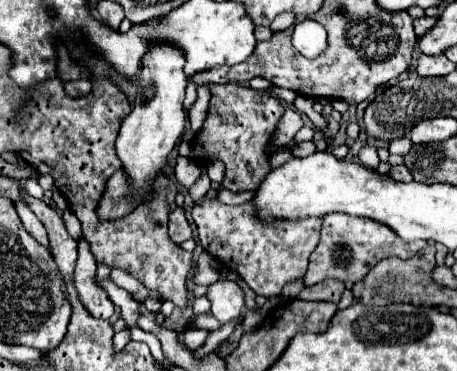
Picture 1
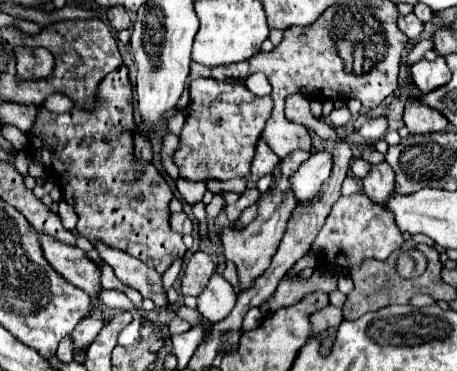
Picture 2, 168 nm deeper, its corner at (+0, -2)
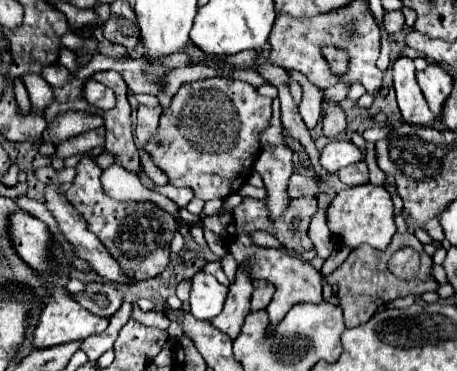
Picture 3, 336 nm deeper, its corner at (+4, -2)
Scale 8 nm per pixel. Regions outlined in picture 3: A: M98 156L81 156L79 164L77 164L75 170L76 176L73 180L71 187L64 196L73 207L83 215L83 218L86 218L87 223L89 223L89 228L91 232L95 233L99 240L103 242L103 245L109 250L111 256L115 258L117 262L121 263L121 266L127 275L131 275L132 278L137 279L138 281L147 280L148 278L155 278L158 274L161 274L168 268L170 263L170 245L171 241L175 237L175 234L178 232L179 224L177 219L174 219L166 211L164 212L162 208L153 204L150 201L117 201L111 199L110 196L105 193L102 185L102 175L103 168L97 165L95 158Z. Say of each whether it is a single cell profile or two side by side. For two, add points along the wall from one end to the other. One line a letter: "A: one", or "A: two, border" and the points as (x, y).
A: one

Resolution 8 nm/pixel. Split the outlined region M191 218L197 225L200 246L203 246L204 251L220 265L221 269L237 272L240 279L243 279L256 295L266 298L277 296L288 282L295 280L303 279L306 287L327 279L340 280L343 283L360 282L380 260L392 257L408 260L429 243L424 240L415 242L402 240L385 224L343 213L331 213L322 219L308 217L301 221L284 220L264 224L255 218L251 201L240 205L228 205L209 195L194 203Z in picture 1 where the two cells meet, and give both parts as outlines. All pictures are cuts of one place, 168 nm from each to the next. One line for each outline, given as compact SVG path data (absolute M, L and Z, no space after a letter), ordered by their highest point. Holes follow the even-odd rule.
M209 195L194 203L191 218L197 225L200 246L204 251L221 269L237 272L256 295L266 298L280 294L288 282L305 277L309 258L319 244L322 228L322 219L315 217L264 224L255 218L251 201L228 205Z
M331 213L322 218L319 244L309 258L308 270L302 279L306 287L327 279L357 283L365 279L368 272L380 260L392 257L408 260L423 250L428 243L424 240L415 242L402 240L391 228L375 220L343 213Z

